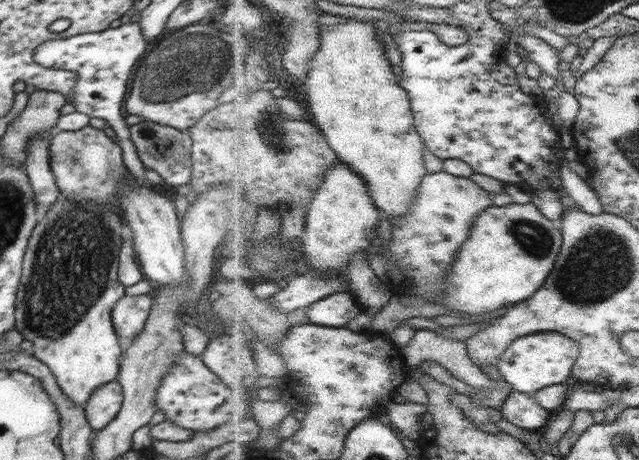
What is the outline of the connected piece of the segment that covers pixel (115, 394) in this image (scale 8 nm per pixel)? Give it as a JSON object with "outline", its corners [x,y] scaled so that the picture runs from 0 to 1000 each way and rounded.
{"outline":[[[171,830],[150,843],[141,857],[130,889],[141,928],[158,935],[182,907],[192,870],[192,850],[182,830]]]}

